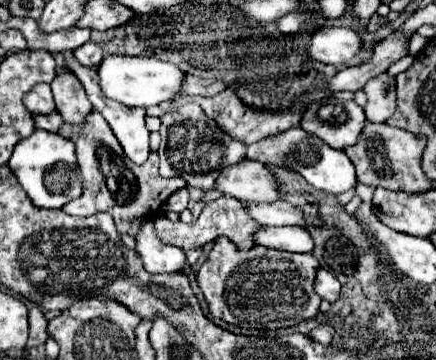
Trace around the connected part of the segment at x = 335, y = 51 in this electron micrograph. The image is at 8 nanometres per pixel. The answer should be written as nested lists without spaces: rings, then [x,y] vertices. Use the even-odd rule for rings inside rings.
[[[320,27],[316,29],[306,47],[306,57],[326,65],[338,65],[352,59],[362,47],[362,37],[348,27]]]

